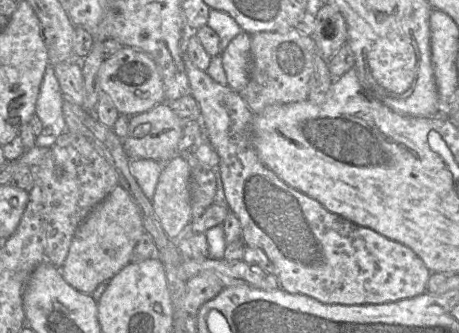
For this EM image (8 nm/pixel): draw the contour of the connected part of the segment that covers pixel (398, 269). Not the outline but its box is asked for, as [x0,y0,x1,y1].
[181,37,432,305]

